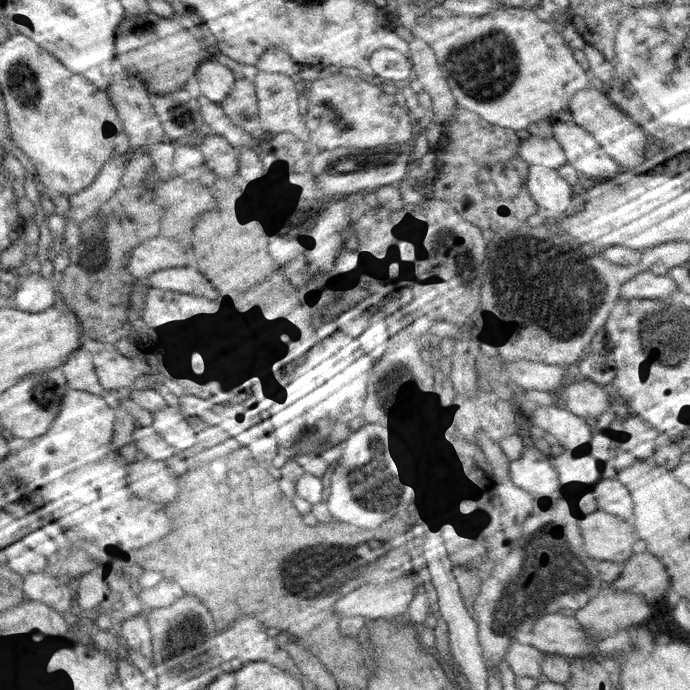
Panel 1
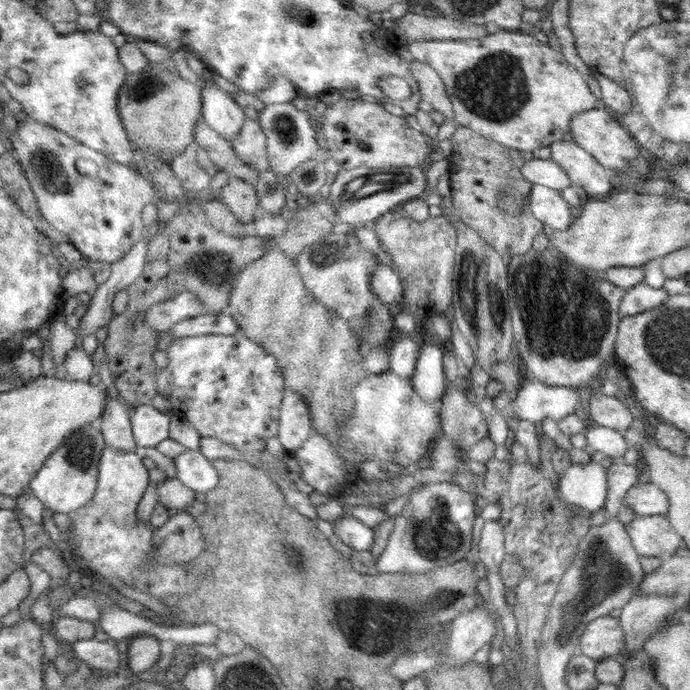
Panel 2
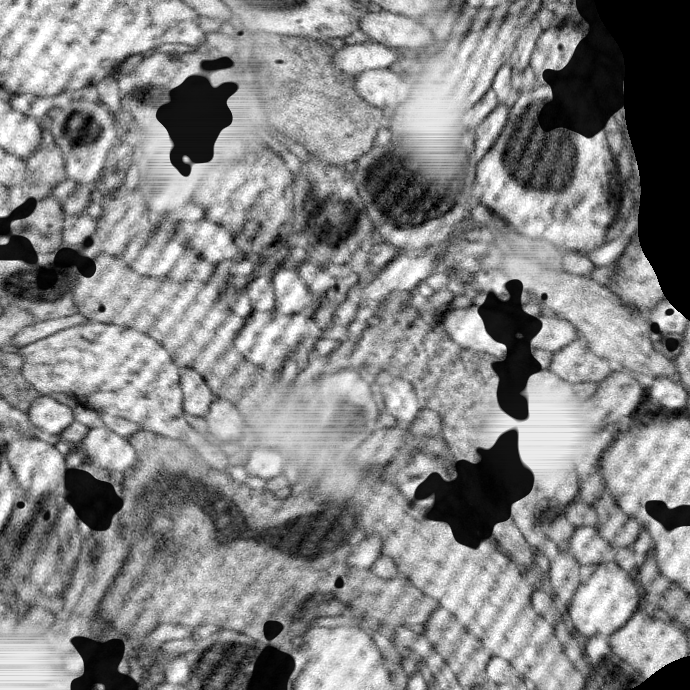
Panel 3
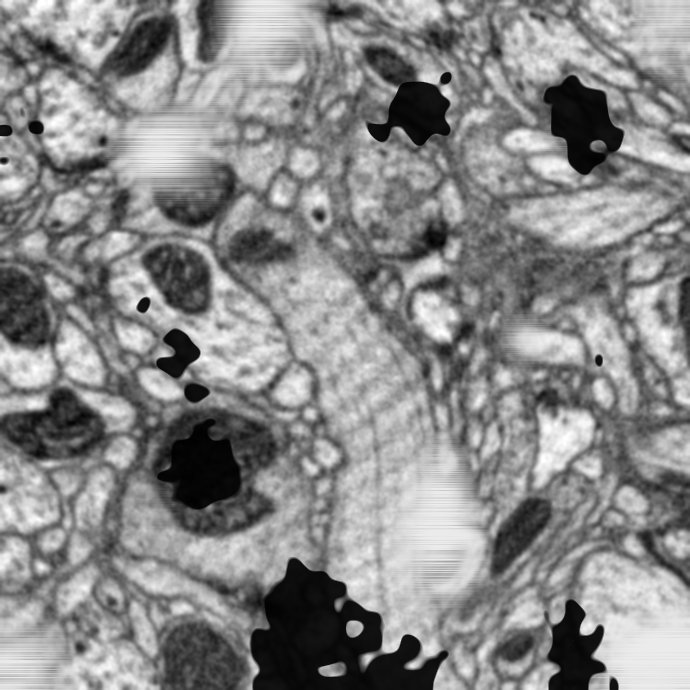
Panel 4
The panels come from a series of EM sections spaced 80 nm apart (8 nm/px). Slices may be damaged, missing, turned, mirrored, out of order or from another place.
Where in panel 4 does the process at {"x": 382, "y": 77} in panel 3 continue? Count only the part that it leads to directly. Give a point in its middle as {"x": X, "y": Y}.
{"x": 555, "y": 168}

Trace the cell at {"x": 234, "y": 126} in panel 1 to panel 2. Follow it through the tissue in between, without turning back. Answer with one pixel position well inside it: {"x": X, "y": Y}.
{"x": 225, "y": 154}

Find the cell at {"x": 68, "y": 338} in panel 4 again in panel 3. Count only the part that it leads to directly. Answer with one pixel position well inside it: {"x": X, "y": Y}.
{"x": 41, "y": 467}

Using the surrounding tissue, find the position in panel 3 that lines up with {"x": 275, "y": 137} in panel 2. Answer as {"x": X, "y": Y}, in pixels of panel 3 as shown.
{"x": 73, "y": 138}

